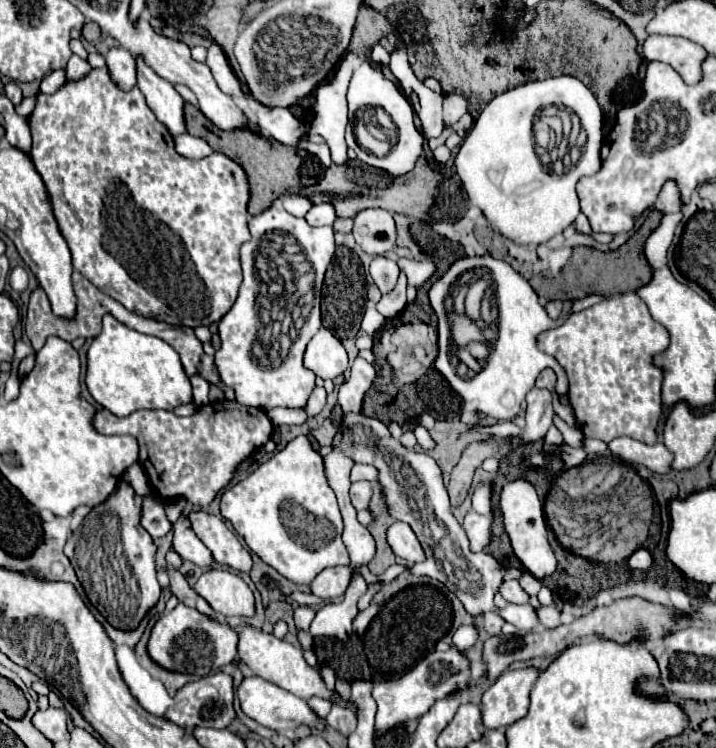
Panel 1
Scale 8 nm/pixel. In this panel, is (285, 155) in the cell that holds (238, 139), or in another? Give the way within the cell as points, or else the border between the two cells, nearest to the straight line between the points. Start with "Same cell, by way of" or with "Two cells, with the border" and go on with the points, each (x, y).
Same cell, by way of (283, 156)

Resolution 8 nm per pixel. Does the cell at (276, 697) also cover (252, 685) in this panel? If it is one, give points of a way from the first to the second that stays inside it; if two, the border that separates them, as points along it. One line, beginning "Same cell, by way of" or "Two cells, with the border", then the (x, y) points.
Same cell, by way of (270, 701)

